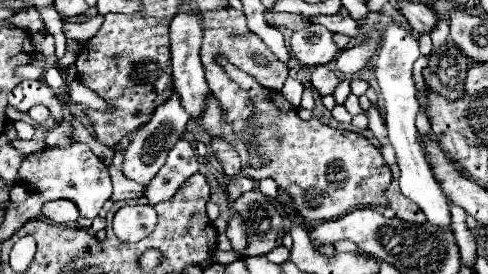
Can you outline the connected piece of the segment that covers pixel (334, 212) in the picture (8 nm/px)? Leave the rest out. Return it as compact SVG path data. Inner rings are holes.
M219 60L219 64L223 66L225 74L239 84L239 88L249 92L254 116L248 121L248 126L254 133L255 142L247 144L247 134L234 132L232 124L226 121L219 102L212 94L207 97L205 110L197 118L197 122L209 136L221 138L237 150L243 164L243 176L253 180L261 180L267 176L273 178L277 186L293 198L299 214L307 222L335 220L355 206L375 206L387 202L383 192L391 182L391 170L385 164L381 150L375 148L365 136L349 130L337 130L317 120L303 122L297 116L295 108L287 100L283 100L279 92L263 88L253 76L239 72L227 60ZM251 150L257 150L261 168L253 168L249 164Z

